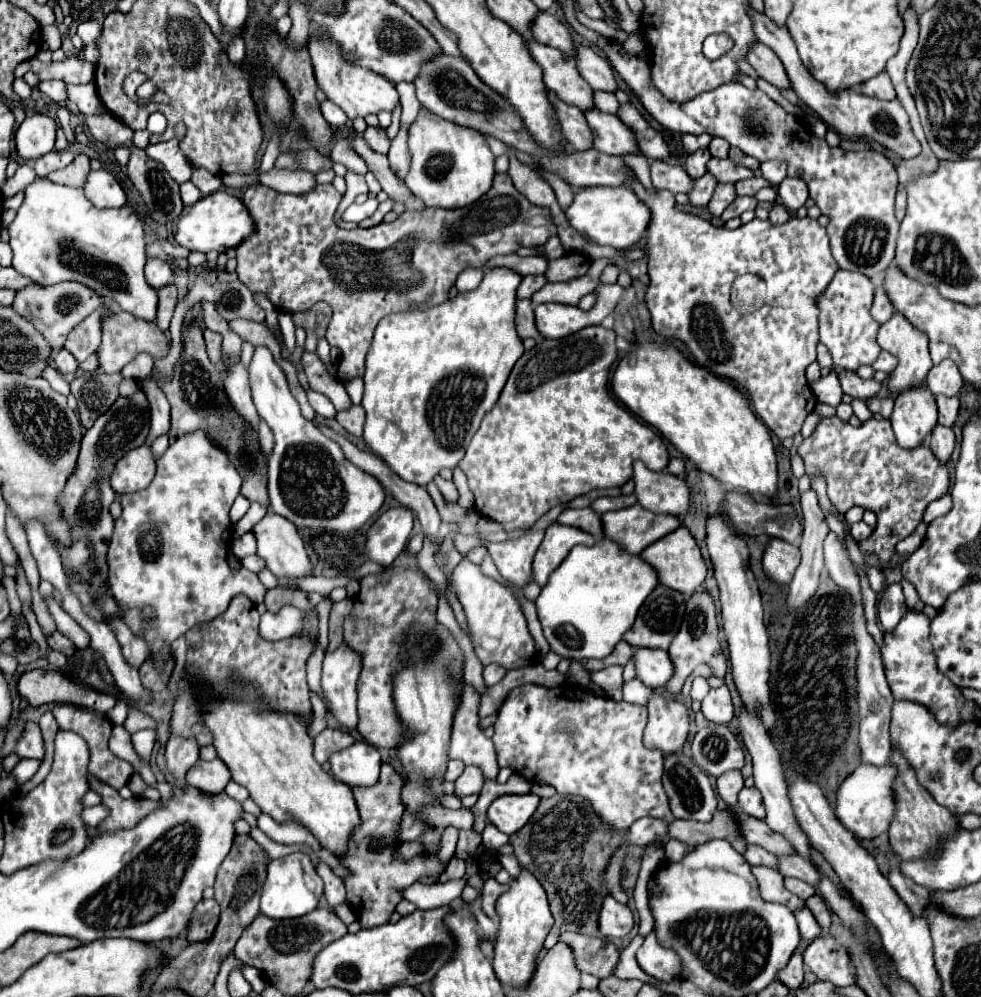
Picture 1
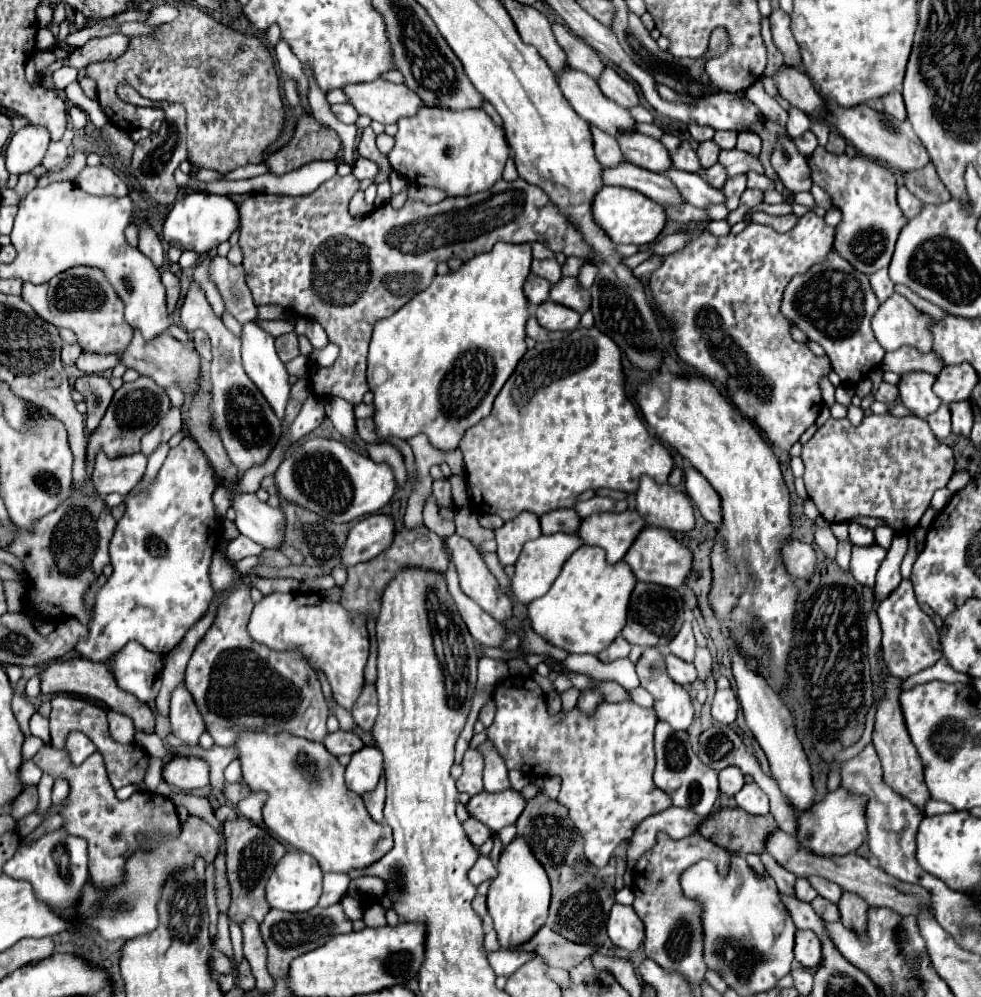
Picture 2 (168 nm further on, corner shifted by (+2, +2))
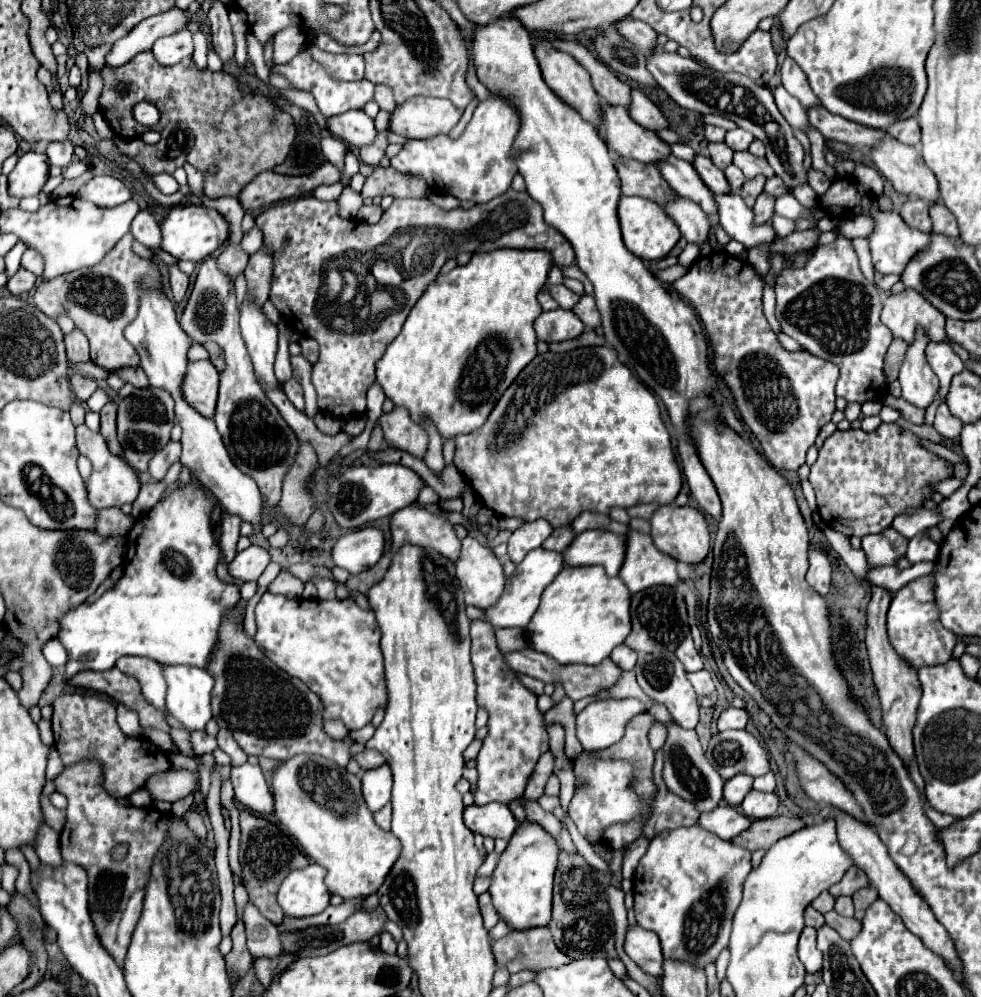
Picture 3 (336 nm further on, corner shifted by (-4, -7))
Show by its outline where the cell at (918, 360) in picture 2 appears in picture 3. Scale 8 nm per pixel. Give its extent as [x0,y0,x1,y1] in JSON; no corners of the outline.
[925,342,964,425]

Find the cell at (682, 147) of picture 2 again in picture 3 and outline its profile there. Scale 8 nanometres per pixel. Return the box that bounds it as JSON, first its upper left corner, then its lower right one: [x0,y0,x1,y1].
[694,156,730,194]

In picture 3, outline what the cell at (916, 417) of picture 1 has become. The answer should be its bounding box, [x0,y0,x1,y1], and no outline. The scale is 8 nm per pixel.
[900,330,938,408]

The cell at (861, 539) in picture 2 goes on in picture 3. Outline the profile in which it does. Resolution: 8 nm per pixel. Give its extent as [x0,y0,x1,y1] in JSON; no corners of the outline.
[862,528,908,566]

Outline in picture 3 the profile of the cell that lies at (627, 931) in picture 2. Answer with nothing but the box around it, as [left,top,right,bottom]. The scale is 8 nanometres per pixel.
[624,926,664,978]

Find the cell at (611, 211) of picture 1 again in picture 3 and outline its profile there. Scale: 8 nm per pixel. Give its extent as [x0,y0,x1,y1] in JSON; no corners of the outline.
[618,196,682,260]

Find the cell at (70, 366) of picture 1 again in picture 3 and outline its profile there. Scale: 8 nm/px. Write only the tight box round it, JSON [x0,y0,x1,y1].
[64,328,88,362]

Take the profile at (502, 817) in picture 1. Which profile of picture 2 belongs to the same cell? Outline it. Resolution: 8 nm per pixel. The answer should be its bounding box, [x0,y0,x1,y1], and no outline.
[466,789,526,833]

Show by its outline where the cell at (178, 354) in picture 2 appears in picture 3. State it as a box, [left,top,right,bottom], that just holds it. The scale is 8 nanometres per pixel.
[182,360,220,418]

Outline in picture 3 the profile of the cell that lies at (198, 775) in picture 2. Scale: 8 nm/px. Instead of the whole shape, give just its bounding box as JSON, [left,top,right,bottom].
[144,768,196,802]

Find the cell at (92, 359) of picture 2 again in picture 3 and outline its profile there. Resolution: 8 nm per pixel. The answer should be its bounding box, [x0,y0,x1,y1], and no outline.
[116,366,148,388]

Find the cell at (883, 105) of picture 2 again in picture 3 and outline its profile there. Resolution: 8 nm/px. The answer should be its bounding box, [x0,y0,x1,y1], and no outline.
[886,118,920,146]

